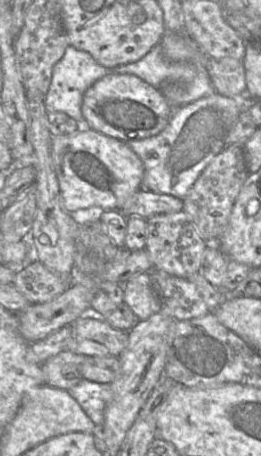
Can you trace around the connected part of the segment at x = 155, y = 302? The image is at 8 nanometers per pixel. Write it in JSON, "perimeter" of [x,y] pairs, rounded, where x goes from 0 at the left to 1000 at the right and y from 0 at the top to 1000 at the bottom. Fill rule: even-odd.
{"perimeter":[[[571,596],[510,603],[471,623],[471,658],[536,702],[621,678],[621,662],[582,627]]]}

